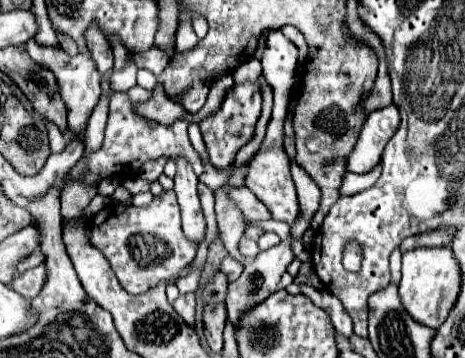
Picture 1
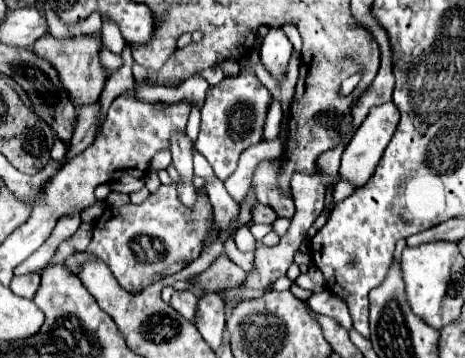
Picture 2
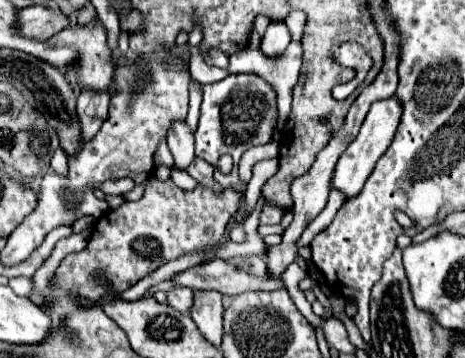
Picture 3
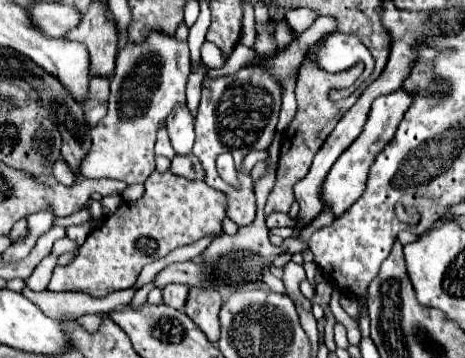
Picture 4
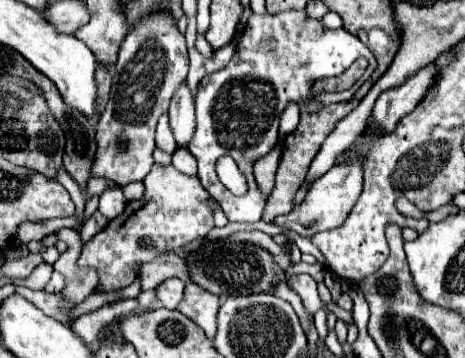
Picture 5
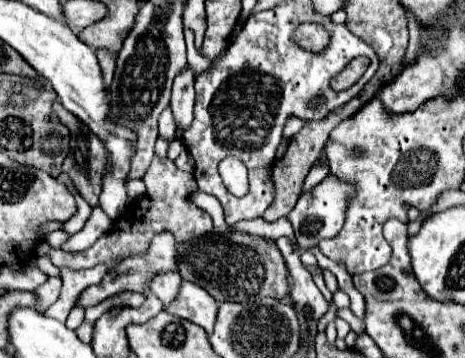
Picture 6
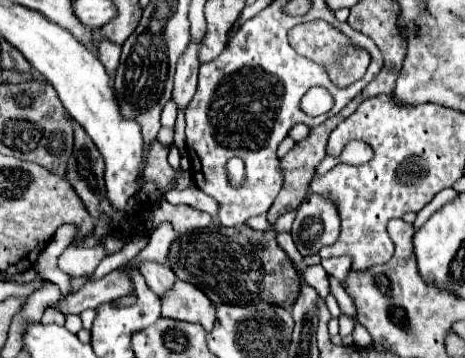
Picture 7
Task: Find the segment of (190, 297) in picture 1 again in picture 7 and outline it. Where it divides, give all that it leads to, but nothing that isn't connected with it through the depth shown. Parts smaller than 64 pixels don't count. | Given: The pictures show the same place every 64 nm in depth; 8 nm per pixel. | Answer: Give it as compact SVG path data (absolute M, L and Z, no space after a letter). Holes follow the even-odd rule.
M142 262L140 264L140 272L146 278L146 284L158 294L164 296L166 290L172 288L172 284L176 282L176 274L164 266L164 264L156 264L156 262Z

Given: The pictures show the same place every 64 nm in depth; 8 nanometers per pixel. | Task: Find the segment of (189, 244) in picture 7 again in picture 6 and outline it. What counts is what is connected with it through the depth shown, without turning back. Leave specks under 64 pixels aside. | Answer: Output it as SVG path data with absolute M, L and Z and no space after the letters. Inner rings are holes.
M236 230L208 232L202 238L178 244L178 274L182 280L202 286L216 302L248 302L254 296L286 300L290 296L288 268L274 240Z

